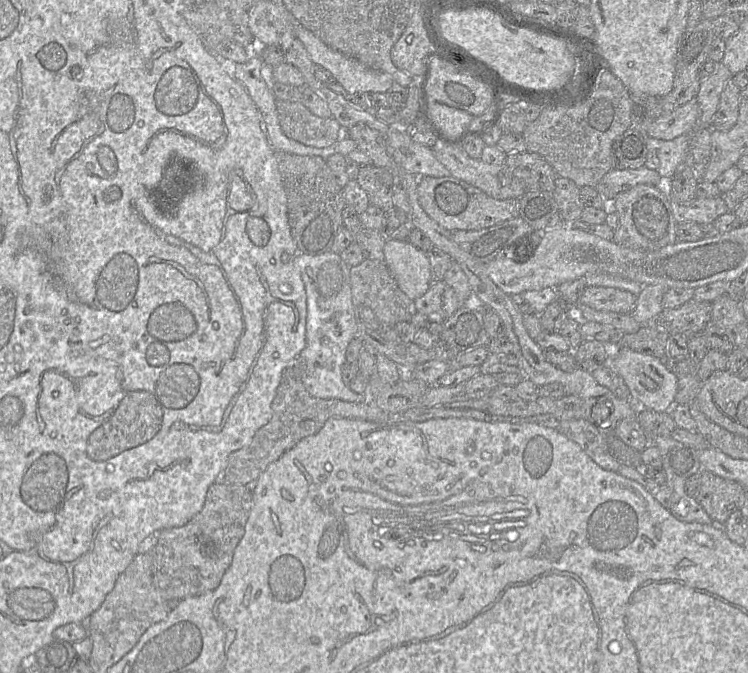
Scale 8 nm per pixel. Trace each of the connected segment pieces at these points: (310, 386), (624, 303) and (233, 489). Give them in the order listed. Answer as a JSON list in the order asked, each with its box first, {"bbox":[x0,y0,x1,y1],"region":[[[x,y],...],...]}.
[{"bbox":[296,251,366,402],"region":[[[332,251],[319,255],[299,253],[296,264],[307,299],[306,346],[297,359],[302,364],[302,382],[306,390],[317,398],[366,402],[363,394],[352,391],[342,379],[347,346],[357,337],[358,317],[350,284],[351,267]]]},{"bbox":[580,286,637,314],"region":[[[589,286],[584,290],[580,303],[599,311],[630,314],[636,307],[637,298],[626,290]]]},{"bbox":[150,480,253,601],"region":[[[218,480],[209,487],[201,511],[188,523],[160,531],[150,554],[154,585],[161,596],[167,601],[183,600],[216,589],[244,535],[252,507],[253,493],[245,485]]]}]

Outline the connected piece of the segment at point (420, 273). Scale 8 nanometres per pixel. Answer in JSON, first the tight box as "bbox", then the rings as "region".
{"bbox":[384,240,431,299],"region":[[[386,240],[384,263],[400,289],[411,299],[424,295],[431,285],[431,265],[427,253],[410,242]]]}

